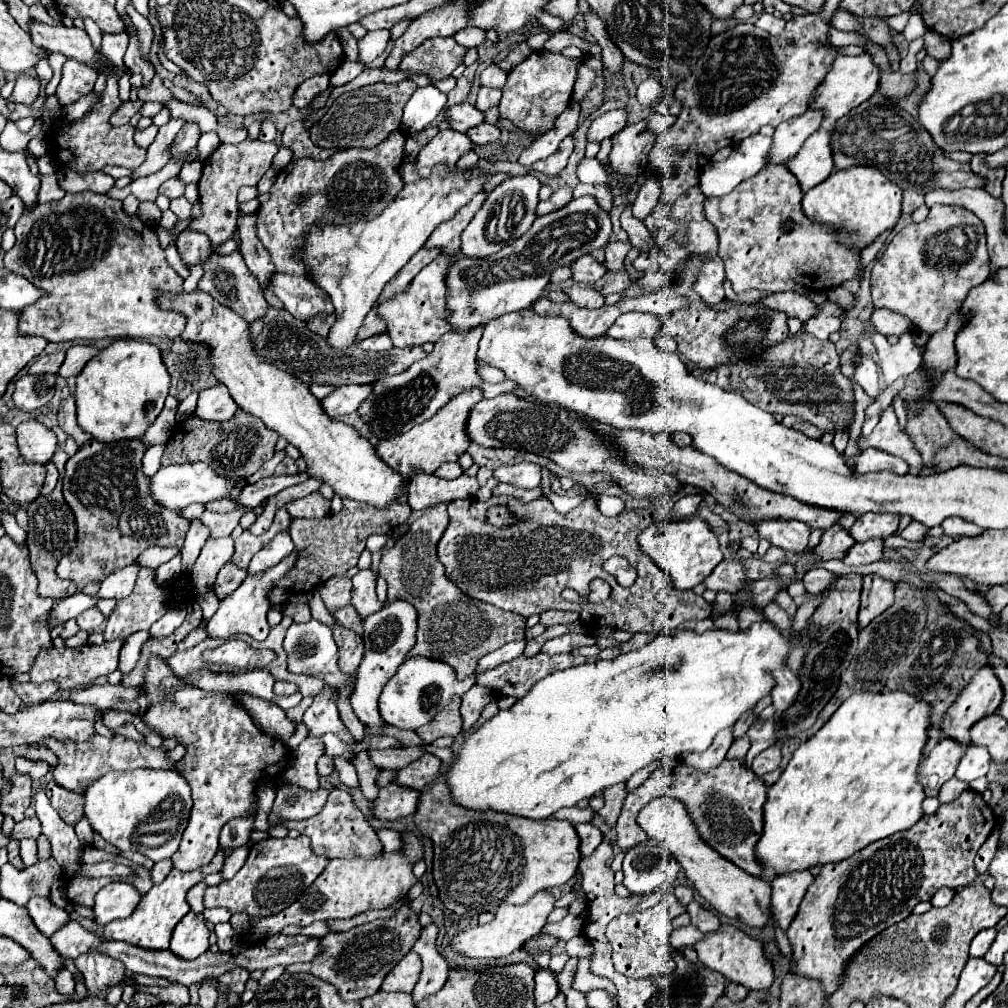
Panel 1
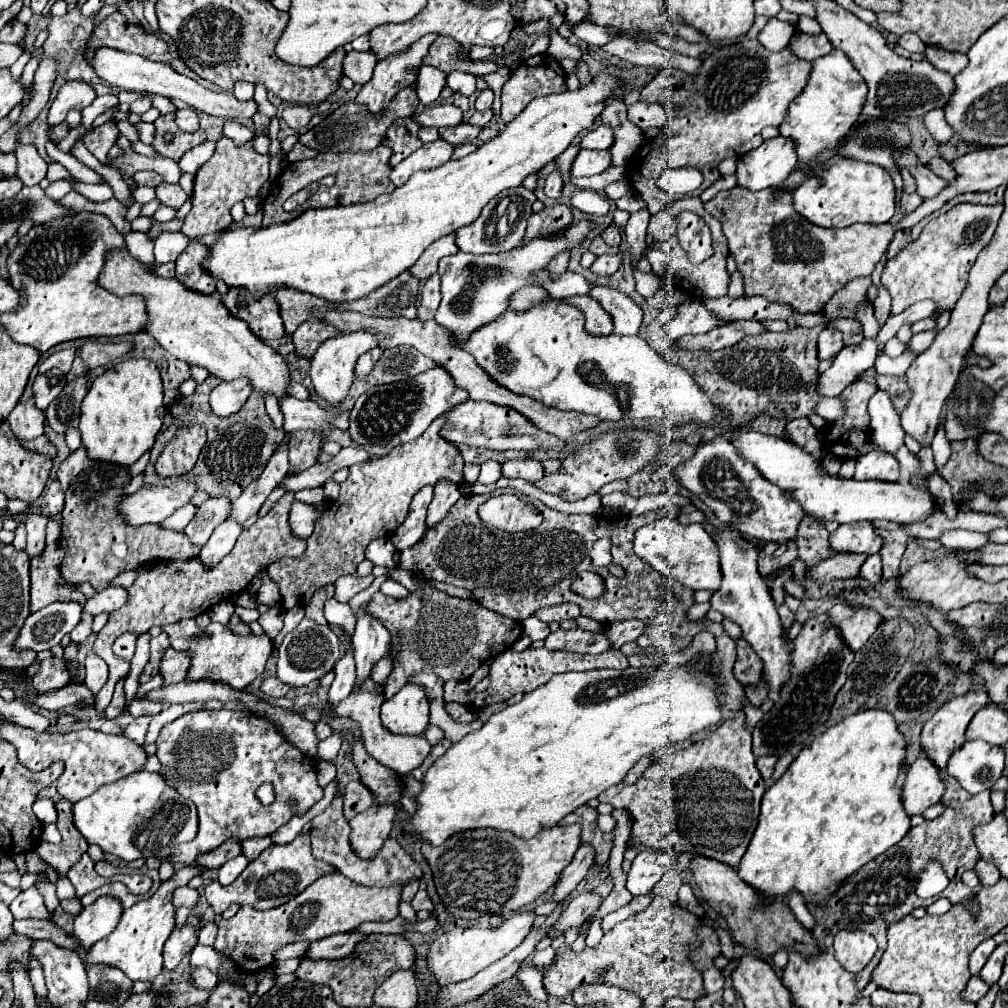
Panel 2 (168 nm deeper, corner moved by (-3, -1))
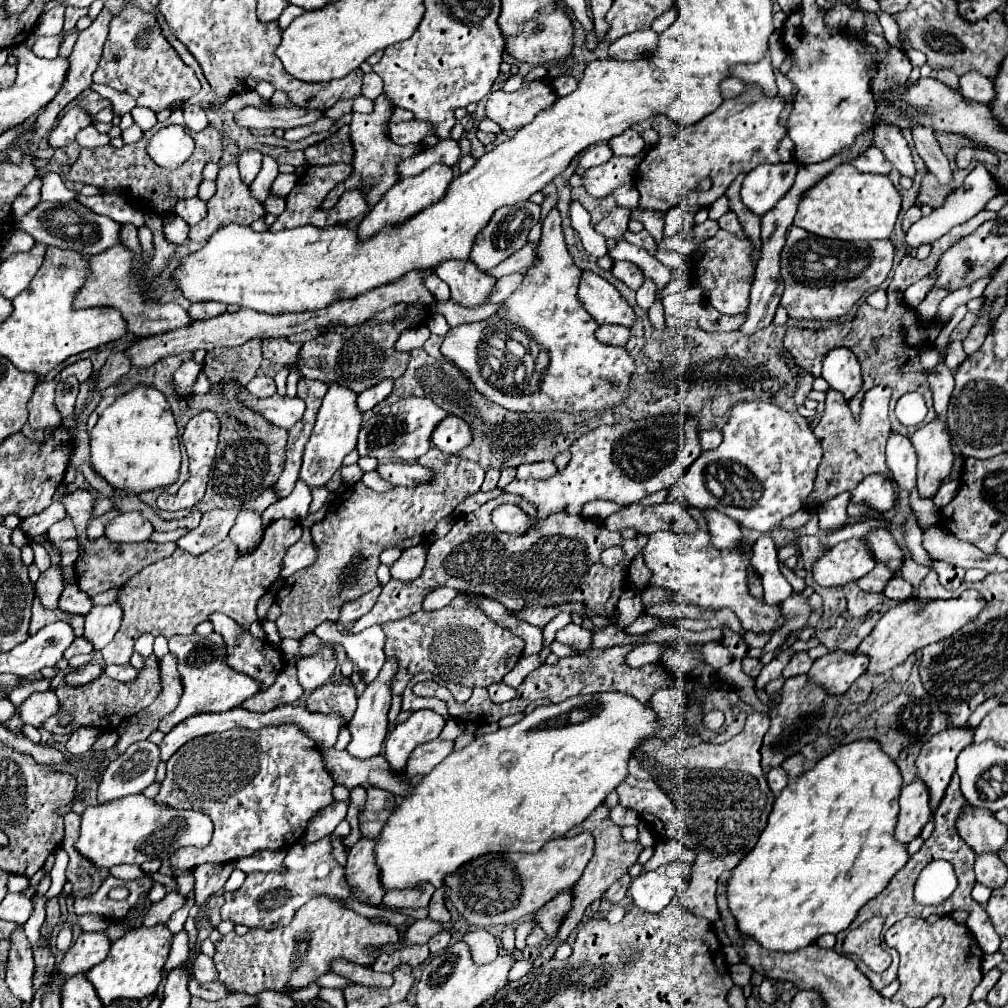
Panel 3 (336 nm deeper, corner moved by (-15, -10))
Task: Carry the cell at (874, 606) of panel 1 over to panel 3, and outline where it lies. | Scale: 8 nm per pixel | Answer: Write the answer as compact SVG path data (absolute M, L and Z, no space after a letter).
M829 651L813 661L809 677L821 683L829 693L841 695L851 683L867 671L867 655L855 651Z

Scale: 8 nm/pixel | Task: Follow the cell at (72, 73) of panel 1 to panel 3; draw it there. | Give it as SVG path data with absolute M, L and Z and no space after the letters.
M79 105L71 107L71 109L59 119L55 131L51 131L51 135L49 135L49 145L51 145L51 147L67 147L69 143L75 141L77 131L81 131L81 129L87 127L89 123L91 123L91 115L89 115L83 107L79 107Z

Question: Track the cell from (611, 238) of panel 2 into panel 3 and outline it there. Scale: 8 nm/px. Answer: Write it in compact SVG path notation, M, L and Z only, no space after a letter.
M615 207L605 219L601 219L601 221L595 225L595 231L601 233L605 239L623 241L623 235L625 235L627 223L629 223L629 215L631 215L629 209Z

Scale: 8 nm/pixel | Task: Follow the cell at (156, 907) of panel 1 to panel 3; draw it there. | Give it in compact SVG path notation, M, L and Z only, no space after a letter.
M165 923L153 927L137 927L119 937L115 945L111 945L107 959L87 971L87 979L93 983L103 1005L109 1005L115 999L143 999L153 995L161 983L163 967L171 951L173 937L175 935Z

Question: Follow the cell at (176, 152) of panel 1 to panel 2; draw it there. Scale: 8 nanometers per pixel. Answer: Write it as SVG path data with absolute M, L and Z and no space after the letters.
M179 108L175 112L175 122L183 132L195 132L199 130L199 118L197 112L191 108Z

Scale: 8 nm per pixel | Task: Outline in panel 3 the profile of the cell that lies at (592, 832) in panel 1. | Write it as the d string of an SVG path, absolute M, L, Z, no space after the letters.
M563 891L563 895L557 895L543 907L543 911L535 913L535 921L543 927L549 939L553 939L559 933L559 923L563 923L567 915L567 907L571 907L571 891Z

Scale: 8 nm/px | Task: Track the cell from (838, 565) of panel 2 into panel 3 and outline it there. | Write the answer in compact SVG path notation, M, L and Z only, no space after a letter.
M877 563L875 569L871 573L867 573L863 579L857 581L857 585L863 589L863 591L869 591L869 593L881 593L887 579L891 579L895 573L891 573L883 563Z

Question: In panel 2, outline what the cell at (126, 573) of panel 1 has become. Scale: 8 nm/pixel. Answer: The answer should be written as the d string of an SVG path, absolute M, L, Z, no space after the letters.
M105 588L101 592L95 592L93 598L89 598L83 606L83 612L97 616L101 612L113 612L119 610L127 602L127 590L125 588Z

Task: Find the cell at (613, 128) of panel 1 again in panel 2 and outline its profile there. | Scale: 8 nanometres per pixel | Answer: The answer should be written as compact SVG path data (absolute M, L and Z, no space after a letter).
M599 126L599 128L593 128L589 130L583 138L581 138L581 148L585 150L607 150L613 142L613 136L611 136L611 128L609 126Z

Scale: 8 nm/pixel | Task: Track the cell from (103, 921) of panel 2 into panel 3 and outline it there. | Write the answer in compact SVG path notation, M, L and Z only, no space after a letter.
M105 931L95 933L81 933L71 949L65 953L59 969L67 977L77 975L81 971L89 971L97 963L101 963L111 949L111 939Z

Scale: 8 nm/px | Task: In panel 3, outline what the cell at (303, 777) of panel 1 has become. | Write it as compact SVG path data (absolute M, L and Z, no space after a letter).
M385 659L385 665L381 667L375 681L367 683L365 691L359 695L357 711L347 725L347 729L351 731L351 743L347 745L349 755L355 755L359 759L379 755L381 745L383 745L385 735L387 735L387 725L389 725L387 711L389 711L389 705L391 705L391 679L395 679L395 671L397 671L397 659Z

